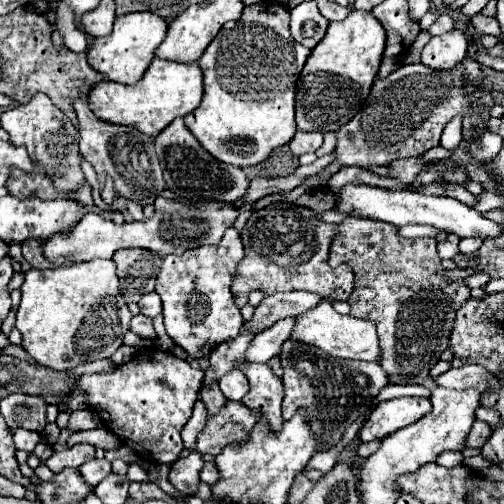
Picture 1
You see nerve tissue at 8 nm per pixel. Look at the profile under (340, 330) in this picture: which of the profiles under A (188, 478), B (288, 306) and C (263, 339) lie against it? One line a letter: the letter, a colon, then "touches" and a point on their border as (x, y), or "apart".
A: apart
B: touches (312, 309)
C: touches (294, 327)

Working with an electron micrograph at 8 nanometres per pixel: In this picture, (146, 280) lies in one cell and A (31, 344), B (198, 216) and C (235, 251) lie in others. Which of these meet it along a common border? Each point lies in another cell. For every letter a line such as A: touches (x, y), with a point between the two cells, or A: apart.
A: touches (119, 281)
B: touches (139, 247)
C: touches (157, 274)

